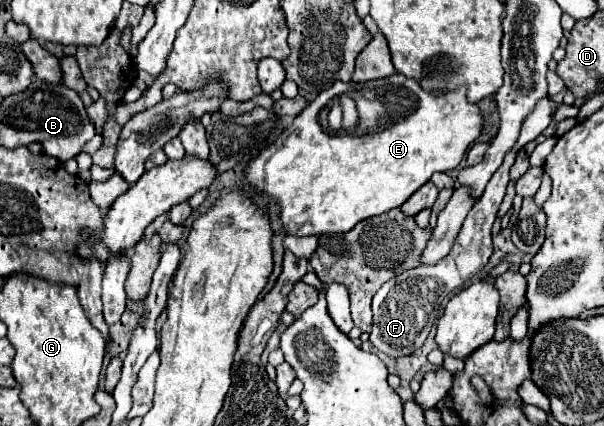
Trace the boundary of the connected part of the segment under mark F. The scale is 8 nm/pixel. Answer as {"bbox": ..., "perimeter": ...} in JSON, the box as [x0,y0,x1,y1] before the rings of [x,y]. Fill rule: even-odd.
{"bbox":[370,96,552,358],"perimeter":[[[546,96],[546,98],[538,100],[536,108],[522,122],[522,128],[520,128],[520,134],[518,134],[518,140],[516,140],[514,148],[510,148],[510,152],[504,156],[504,162],[500,164],[500,168],[494,172],[494,176],[486,184],[484,194],[480,196],[480,200],[468,212],[468,216],[464,220],[464,226],[462,226],[450,254],[446,258],[442,258],[436,266],[418,266],[418,268],[402,272],[400,276],[394,276],[392,280],[384,282],[382,288],[374,294],[374,298],[372,298],[374,328],[370,332],[370,342],[380,352],[384,352],[386,356],[392,356],[392,358],[400,358],[400,356],[408,356],[416,348],[420,348],[424,344],[430,328],[434,326],[434,322],[438,318],[440,304],[452,292],[458,292],[464,282],[468,282],[476,272],[480,272],[488,264],[488,258],[492,254],[492,234],[490,234],[490,230],[492,230],[492,224],[496,220],[498,206],[504,198],[506,186],[510,182],[508,170],[514,164],[516,152],[520,148],[524,148],[526,142],[530,142],[538,134],[542,134],[544,128],[548,128],[550,122],[552,122],[552,110],[550,110],[550,98]]]}

